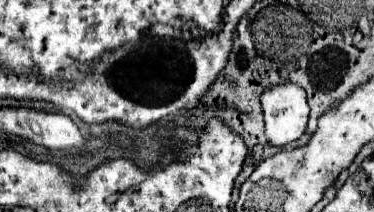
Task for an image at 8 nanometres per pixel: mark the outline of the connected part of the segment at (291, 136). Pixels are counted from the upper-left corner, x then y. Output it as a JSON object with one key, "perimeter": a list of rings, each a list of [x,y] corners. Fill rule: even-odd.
{"perimeter":[[[296,84],[272,86],[262,94],[266,138],[272,146],[282,148],[306,134],[308,102],[306,92]]]}

